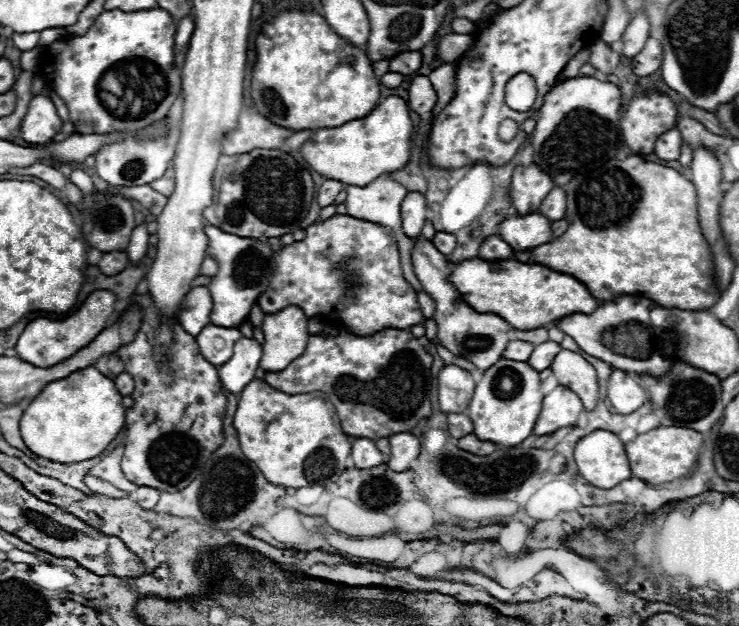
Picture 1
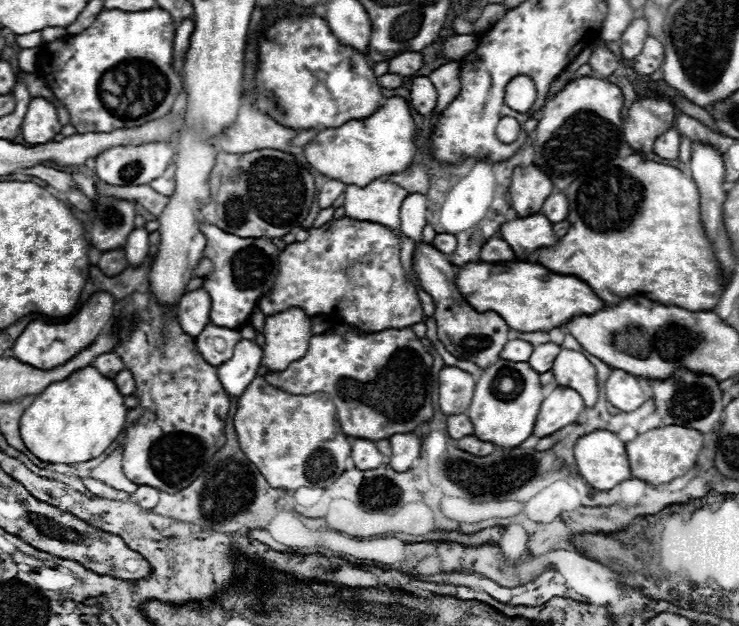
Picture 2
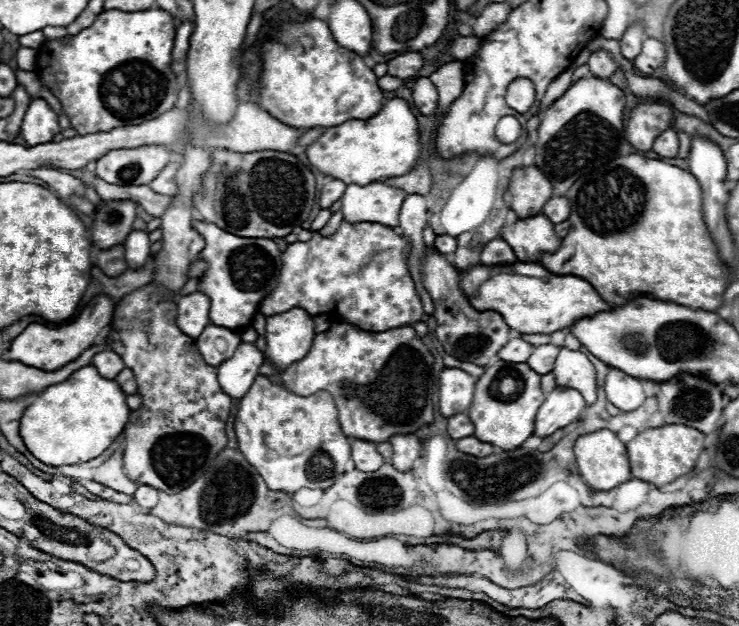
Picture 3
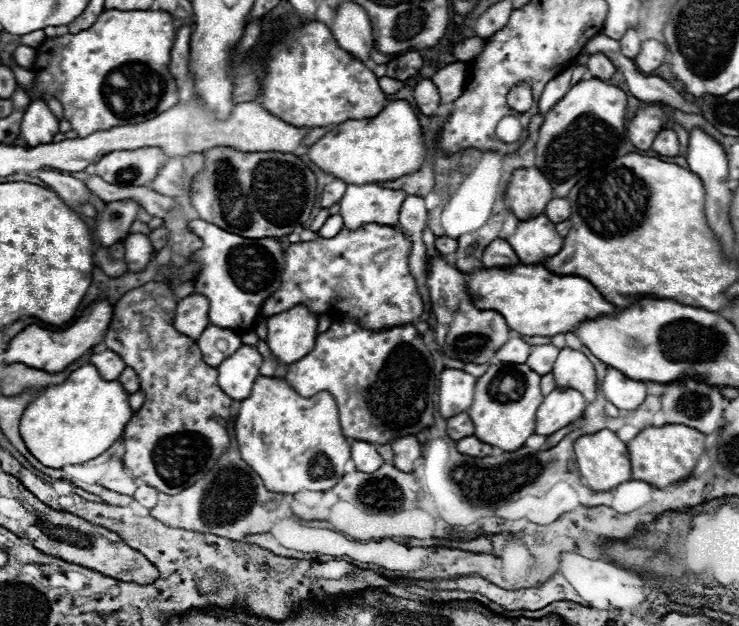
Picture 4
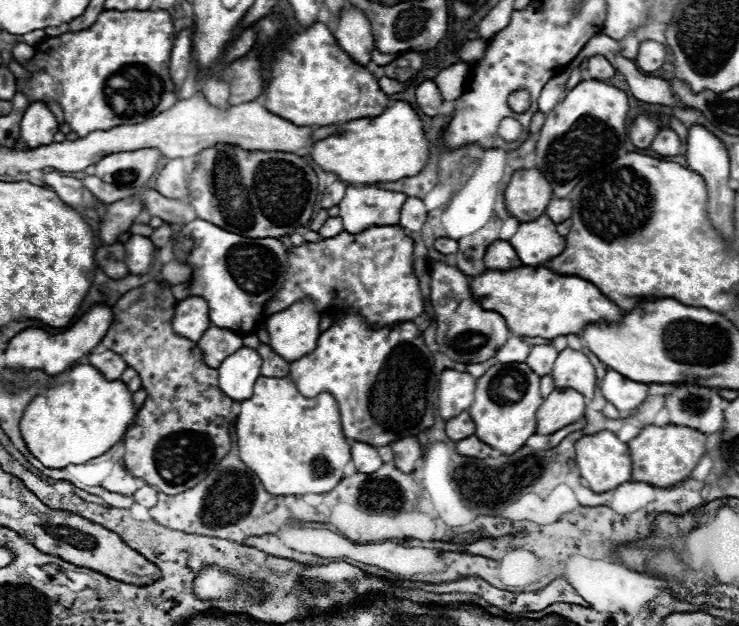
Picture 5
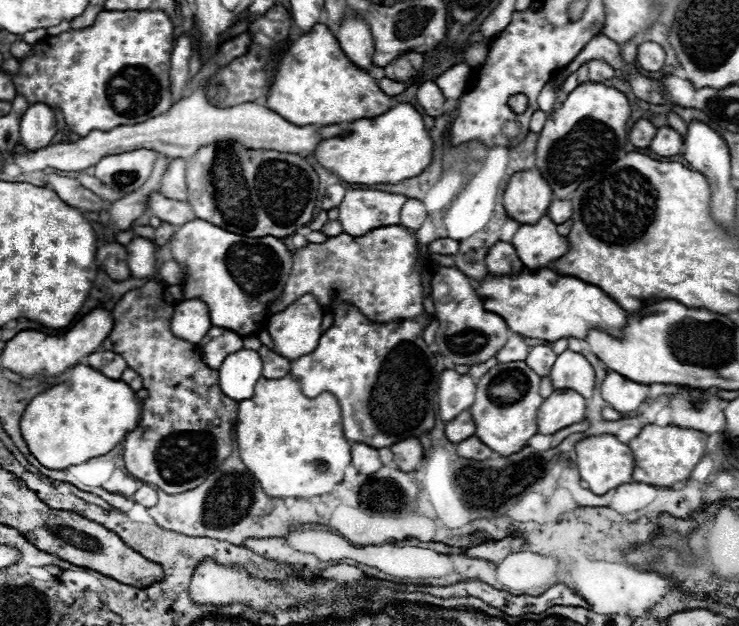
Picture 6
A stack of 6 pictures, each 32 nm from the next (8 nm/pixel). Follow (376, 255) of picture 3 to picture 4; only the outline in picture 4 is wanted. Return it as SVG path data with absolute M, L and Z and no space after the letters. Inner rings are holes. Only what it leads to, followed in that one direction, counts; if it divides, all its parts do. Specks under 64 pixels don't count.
M362 224L356 230L342 226L342 230L334 238L316 236L310 242L290 244L284 252L284 272L280 288L264 300L262 314L274 316L280 312L290 310L296 304L304 304L314 314L338 310L340 314L356 320L366 330L388 330L402 324L412 324L424 314L422 298L416 290L416 282L408 270L408 256L410 256L412 242L398 232L394 226L380 226L380 224Z

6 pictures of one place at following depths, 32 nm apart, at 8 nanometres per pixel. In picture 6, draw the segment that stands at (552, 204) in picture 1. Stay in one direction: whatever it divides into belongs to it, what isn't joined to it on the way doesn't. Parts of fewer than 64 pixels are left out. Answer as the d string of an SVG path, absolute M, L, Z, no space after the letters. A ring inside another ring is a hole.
M554 200L548 208L548 216L552 218L552 222L562 224L572 216L572 204L570 200Z

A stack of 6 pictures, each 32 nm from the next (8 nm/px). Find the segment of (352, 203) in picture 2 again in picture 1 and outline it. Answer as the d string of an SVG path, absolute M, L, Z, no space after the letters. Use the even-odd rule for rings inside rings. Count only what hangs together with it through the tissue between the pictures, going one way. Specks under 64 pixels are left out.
M382 174L378 176L374 182L370 182L368 186L360 188L360 186L348 186L348 198L346 198L346 208L348 208L348 216L352 218L358 218L358 220L368 220L368 222L374 222L374 224L380 224L380 226L386 226L394 238L398 240L400 244L400 256L402 256L402 268L404 268L404 278L412 284L412 288L416 292L422 292L422 286L418 282L418 278L414 276L412 272L412 262L410 262L410 248L412 248L412 242L408 240L408 236L402 232L402 218L400 218L400 204L404 200L404 196L408 194L408 190L398 184L396 180L392 180L388 174Z

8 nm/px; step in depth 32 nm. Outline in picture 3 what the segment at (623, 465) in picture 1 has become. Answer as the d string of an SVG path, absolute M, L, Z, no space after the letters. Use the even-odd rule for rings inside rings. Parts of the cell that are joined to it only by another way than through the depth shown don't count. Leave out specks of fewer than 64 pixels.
M598 430L598 432L590 432L590 434L580 436L576 440L576 444L574 444L574 454L576 454L580 476L586 480L586 484L592 490L612 490L618 484L622 484L622 482L632 478L626 446L610 430Z

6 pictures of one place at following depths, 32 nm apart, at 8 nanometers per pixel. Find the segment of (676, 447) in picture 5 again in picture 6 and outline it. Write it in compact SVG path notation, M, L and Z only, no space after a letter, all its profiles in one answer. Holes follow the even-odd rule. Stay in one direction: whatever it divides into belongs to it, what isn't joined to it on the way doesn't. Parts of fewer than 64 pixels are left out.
M644 426L642 432L628 442L634 454L634 482L646 482L660 488L670 488L676 482L684 482L690 478L694 466L706 454L706 440L704 432L680 426Z

